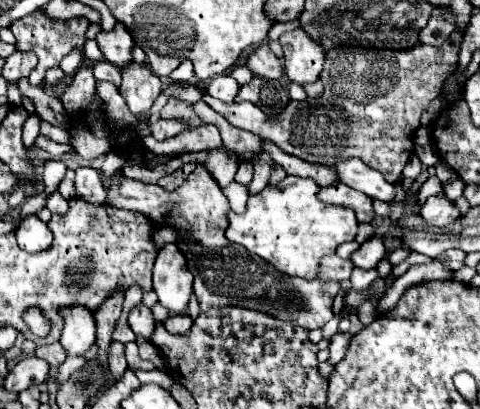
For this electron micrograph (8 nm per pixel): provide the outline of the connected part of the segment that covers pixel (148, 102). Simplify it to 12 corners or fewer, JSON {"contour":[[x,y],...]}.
{"contour":[[136,62],[122,72],[120,94],[146,124],[162,82]]}

